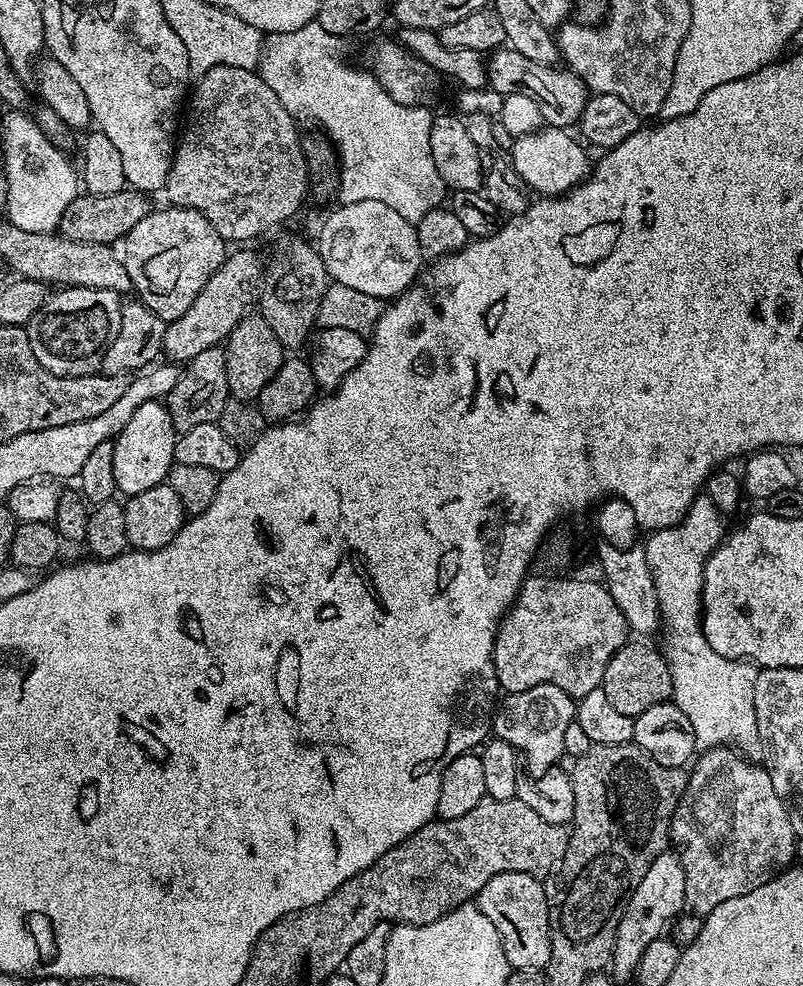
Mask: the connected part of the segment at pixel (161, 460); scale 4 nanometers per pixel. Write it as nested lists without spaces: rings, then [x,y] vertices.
[[[161,401],[142,402],[114,441],[114,482],[117,493],[129,497],[142,494],[142,490],[150,490],[150,486],[165,483],[176,459],[177,435],[168,409]]]

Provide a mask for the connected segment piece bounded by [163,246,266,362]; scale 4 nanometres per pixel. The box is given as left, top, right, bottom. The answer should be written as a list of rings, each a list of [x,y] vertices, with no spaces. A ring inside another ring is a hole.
[[[251,247],[241,248],[244,248],[241,252],[229,251],[225,255],[222,266],[218,266],[218,270],[214,270],[214,274],[210,274],[206,286],[202,286],[202,290],[198,290],[198,298],[194,298],[190,310],[186,310],[186,314],[182,314],[182,318],[165,323],[163,355],[169,361],[187,362],[198,354],[202,354],[202,350],[210,350],[223,345],[227,341],[228,335],[234,330],[234,326],[238,326],[238,322],[242,322],[242,318],[253,311],[260,294],[260,285],[264,278],[266,264],[263,259],[260,261],[258,253],[248,249]]]

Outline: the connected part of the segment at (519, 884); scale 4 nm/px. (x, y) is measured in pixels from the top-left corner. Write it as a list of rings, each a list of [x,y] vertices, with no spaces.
[[[525,872],[494,874],[494,878],[490,878],[490,882],[486,882],[486,886],[482,886],[482,890],[474,897],[474,903],[482,910],[482,914],[486,914],[486,918],[490,918],[490,922],[494,922],[494,930],[498,930],[502,938],[502,950],[506,950],[506,958],[513,969],[540,970],[547,965],[552,934],[548,931],[548,899],[544,893],[544,884],[537,877]]]

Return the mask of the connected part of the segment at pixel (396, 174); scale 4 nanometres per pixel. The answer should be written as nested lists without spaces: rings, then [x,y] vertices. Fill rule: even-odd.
[[[315,22],[289,32],[269,32],[264,36],[264,49],[260,55],[260,77],[274,94],[278,94],[278,102],[282,102],[288,112],[301,112],[306,119],[324,127],[329,136],[327,139],[338,153],[338,164],[340,160],[340,181],[336,184],[340,204],[363,200],[382,202],[390,206],[390,210],[398,210],[406,222],[416,225],[420,218],[441,207],[446,200],[446,185],[438,170],[434,170],[434,158],[430,158],[433,113],[426,108],[411,108],[394,102],[371,70],[355,68],[340,57],[344,44],[341,37],[322,30],[322,26]]]

